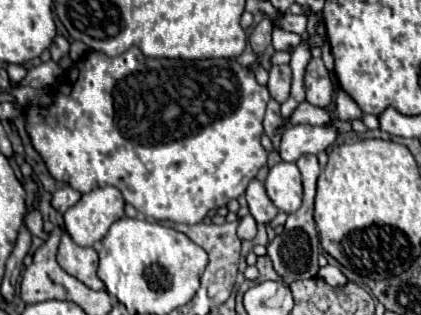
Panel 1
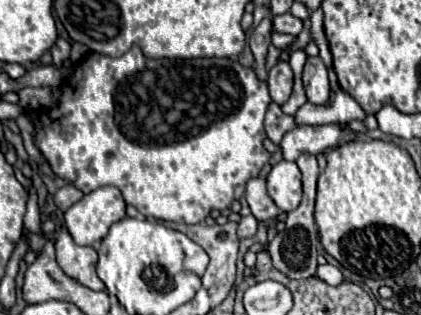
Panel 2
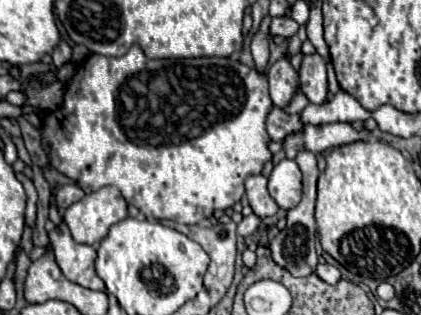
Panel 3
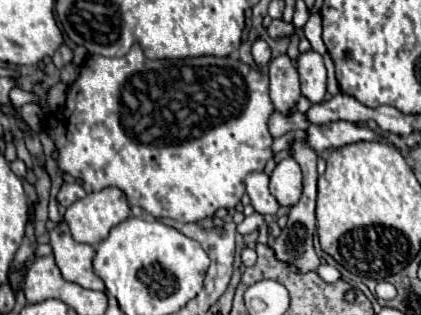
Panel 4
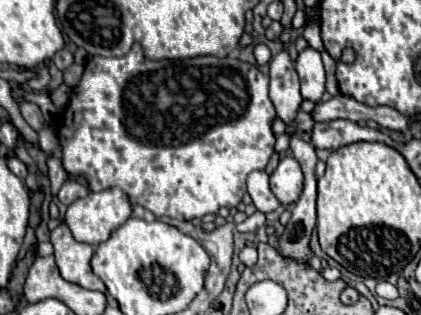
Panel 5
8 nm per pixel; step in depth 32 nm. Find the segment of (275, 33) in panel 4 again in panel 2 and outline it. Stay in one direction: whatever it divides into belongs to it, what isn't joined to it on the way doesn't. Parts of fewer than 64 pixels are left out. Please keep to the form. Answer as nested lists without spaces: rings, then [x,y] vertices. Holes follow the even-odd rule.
[[[286,12],[286,14],[274,18],[272,30],[274,30],[274,32],[282,32],[282,34],[292,34],[292,36],[296,36],[296,34],[302,30],[302,26],[304,26],[304,24],[302,24],[298,18],[294,18],[290,12]]]

